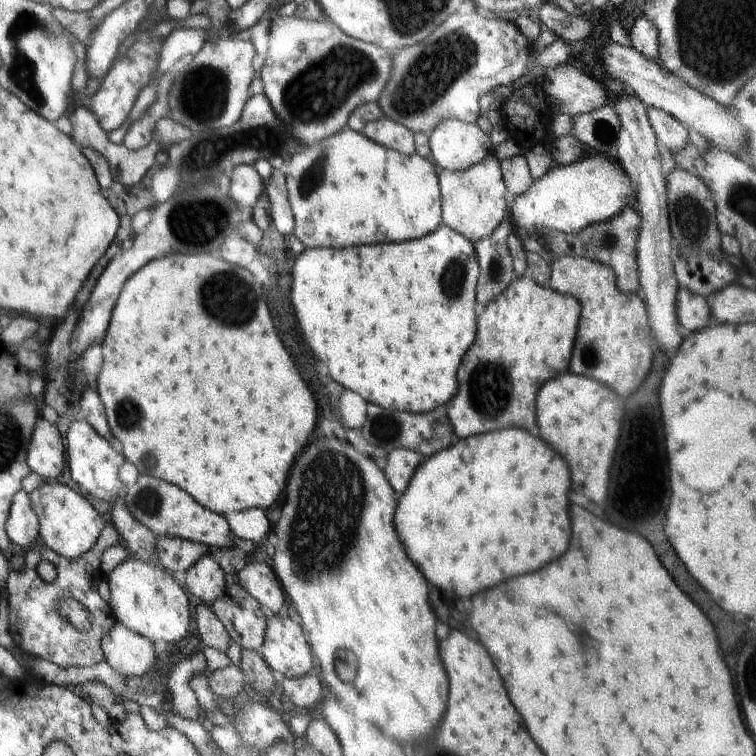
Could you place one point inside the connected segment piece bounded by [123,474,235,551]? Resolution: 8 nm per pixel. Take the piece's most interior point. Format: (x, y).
(166, 510)

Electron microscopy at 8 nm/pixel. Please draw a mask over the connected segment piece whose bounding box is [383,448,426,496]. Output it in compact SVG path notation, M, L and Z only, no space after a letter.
M400 448L388 453L388 459L383 471L398 496L404 494L410 478L414 476L416 469L425 459L423 455L410 449Z

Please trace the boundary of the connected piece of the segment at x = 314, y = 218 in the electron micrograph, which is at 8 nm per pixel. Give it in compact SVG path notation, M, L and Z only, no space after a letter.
M347 127L319 143L294 152L284 171L288 202L294 216L292 232L306 248L348 248L376 242L414 240L434 232L443 223L439 178L432 163L418 153L404 156Z

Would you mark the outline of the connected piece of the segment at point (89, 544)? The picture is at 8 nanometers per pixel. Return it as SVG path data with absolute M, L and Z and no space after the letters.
M47 481L43 486L34 489L29 498L40 522L40 536L44 544L56 554L68 560L76 560L96 544L107 517L98 513L91 504L91 499L76 492L67 485Z

